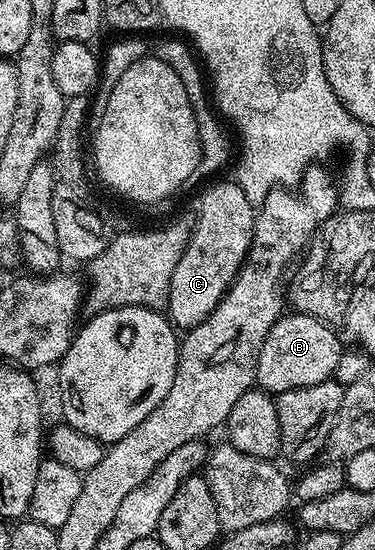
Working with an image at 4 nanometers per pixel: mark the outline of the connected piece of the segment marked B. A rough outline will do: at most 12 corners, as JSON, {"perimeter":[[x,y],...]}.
{"perimeter":[[285,313],[256,362],[273,396],[336,374],[342,340],[309,315]]}

